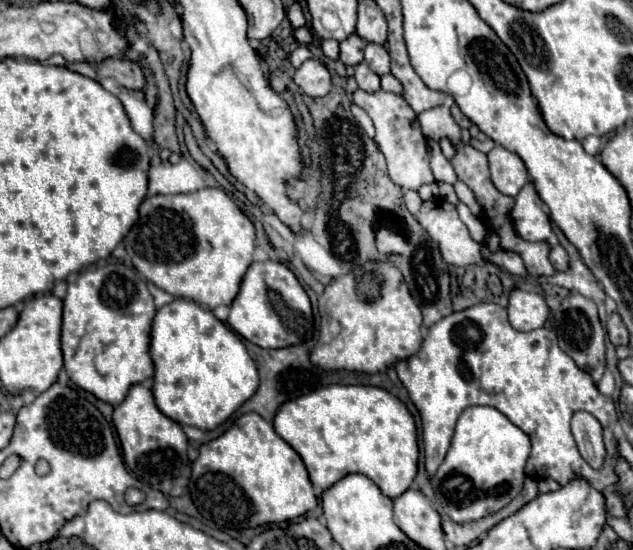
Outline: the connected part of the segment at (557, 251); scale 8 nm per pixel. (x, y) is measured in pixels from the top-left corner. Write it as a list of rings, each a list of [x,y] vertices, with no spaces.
[[[560,244],[550,246],[550,262],[552,262],[552,266],[554,266],[556,270],[568,268],[568,254],[566,254],[566,250],[564,250]]]

